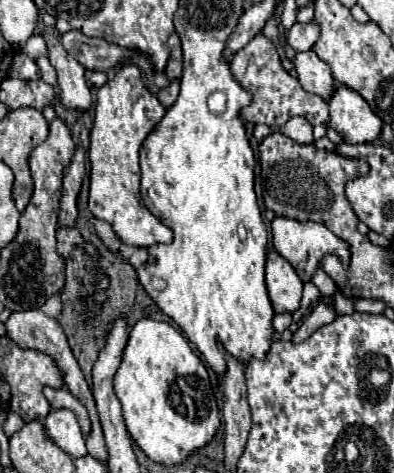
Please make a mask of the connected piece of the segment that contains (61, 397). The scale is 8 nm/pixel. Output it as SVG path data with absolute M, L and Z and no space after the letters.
M45 388L45 398L49 400L51 408L69 408L71 412L75 412L77 420L79 420L79 426L81 426L81 432L87 436L91 432L91 420L89 420L89 414L85 410L85 406L67 390L67 388L61 388L61 390L53 390L53 388Z

